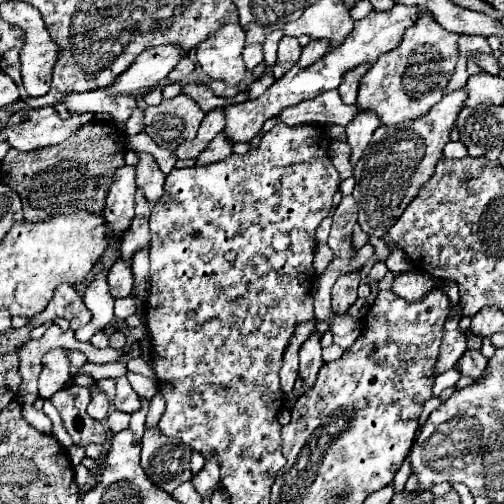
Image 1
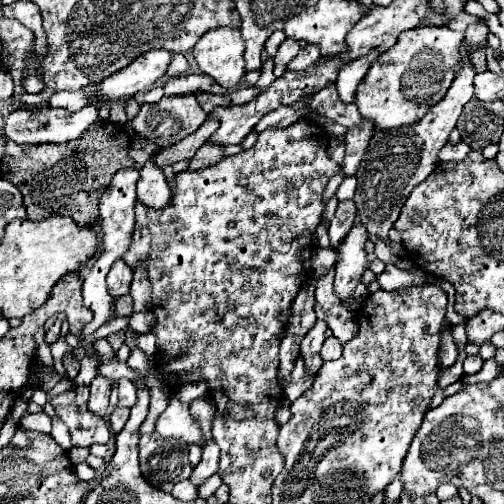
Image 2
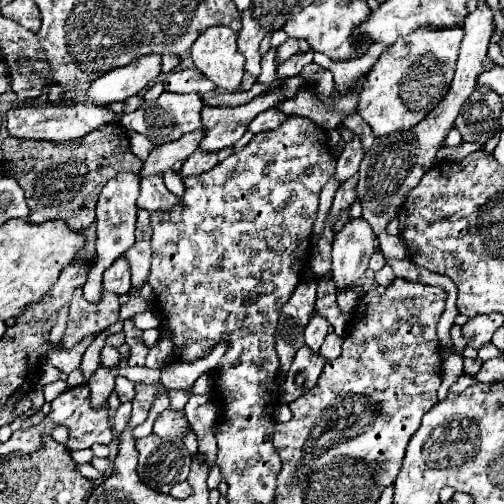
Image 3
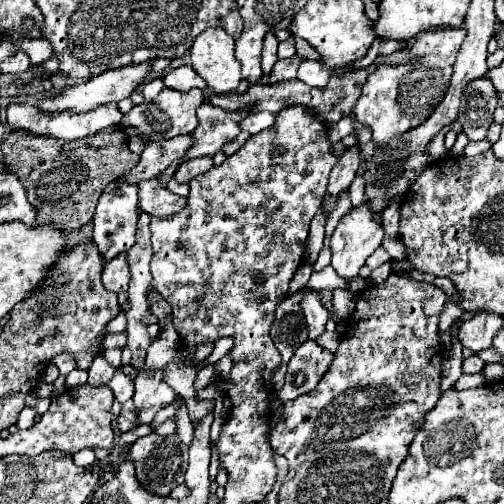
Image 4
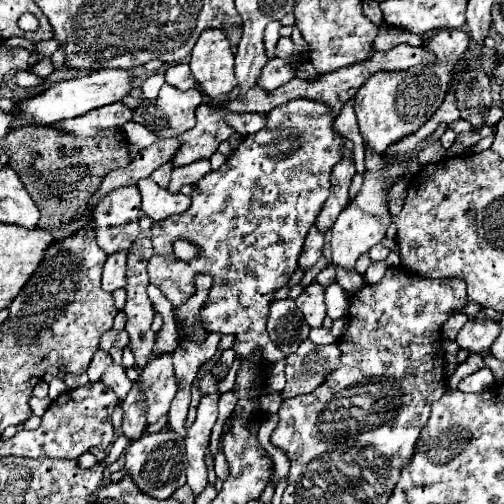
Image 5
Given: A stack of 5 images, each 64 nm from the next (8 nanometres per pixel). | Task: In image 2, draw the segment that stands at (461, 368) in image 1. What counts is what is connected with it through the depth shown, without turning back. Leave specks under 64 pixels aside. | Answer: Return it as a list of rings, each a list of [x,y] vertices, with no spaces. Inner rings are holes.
[[[480,354],[466,356],[466,360],[464,360],[464,374],[476,374],[476,372],[480,372],[482,364],[484,364],[484,360],[480,358]]]

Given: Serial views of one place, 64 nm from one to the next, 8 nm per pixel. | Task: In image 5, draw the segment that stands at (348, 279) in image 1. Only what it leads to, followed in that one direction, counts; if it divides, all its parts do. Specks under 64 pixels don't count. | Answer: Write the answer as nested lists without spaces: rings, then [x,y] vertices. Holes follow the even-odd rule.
[[[366,152],[364,186],[362,186],[360,194],[356,196],[356,200],[352,200],[340,212],[338,220],[332,226],[330,246],[332,246],[332,264],[334,266],[340,266],[344,270],[354,270],[356,260],[384,238],[386,228],[390,224],[390,214],[388,214],[388,208],[386,208],[388,192],[384,192],[384,184],[382,184],[382,172],[384,170],[386,170],[386,166],[384,166],[382,156],[376,154],[376,152]]]

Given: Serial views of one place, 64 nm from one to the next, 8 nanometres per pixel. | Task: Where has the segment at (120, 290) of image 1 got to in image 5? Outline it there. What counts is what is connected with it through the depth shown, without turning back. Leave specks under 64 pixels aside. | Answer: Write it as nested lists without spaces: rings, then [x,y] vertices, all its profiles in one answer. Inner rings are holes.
[[[126,252],[110,254],[104,272],[102,272],[102,288],[106,292],[114,292],[126,286]]]

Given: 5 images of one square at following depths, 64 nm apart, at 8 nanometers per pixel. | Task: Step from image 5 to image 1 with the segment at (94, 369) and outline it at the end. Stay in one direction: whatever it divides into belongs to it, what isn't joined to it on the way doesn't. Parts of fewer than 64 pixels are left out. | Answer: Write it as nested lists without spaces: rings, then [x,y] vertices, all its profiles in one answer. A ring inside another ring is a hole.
[[[94,388],[92,390],[92,402],[88,404],[88,416],[92,416],[94,420],[104,420],[108,416],[108,410],[110,410],[108,398]]]

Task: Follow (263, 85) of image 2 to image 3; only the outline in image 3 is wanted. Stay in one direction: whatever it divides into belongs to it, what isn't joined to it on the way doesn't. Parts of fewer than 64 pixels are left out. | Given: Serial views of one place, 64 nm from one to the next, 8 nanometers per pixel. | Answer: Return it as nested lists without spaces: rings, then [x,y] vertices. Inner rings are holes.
[[[268,50],[262,56],[262,72],[258,76],[258,82],[266,84],[266,86],[276,80],[276,62],[274,62],[274,58],[276,58],[276,52],[274,50]]]

